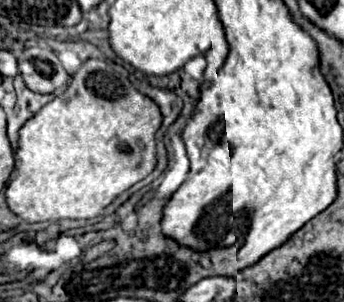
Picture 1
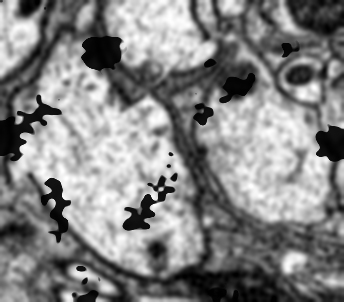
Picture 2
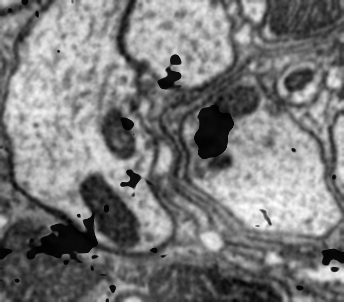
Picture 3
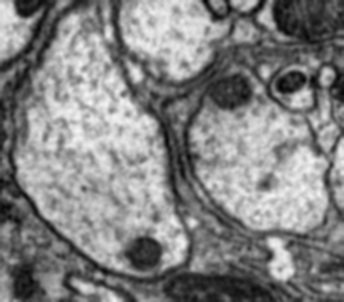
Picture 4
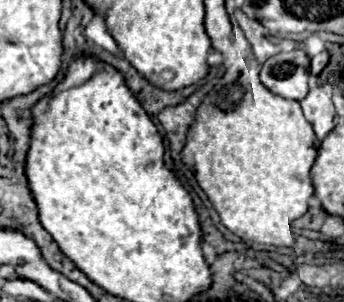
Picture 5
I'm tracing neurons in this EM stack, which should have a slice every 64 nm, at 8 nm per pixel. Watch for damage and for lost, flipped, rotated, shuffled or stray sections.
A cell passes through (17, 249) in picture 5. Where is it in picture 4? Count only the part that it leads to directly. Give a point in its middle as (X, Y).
(111, 300)

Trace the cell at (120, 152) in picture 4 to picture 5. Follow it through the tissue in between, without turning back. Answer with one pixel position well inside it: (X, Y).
(96, 166)

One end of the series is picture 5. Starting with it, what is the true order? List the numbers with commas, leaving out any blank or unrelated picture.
5, 2, 4, 1, 3

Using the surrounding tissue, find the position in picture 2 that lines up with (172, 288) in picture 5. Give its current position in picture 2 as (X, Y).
(178, 267)

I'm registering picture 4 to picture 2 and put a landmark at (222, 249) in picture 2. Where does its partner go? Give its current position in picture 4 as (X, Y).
(212, 257)

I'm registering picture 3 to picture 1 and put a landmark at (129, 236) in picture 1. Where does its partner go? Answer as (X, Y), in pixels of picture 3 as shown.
(212, 249)

